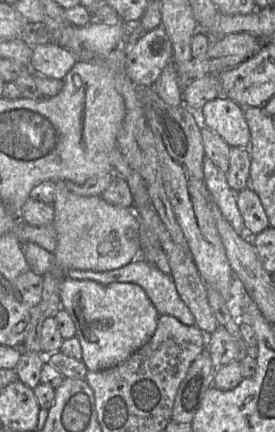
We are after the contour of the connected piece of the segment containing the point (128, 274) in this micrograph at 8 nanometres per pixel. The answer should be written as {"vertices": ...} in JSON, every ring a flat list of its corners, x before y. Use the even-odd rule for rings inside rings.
{"vertices":[[137,257,131,263,111,271,95,272,71,269,68,270,67,277,75,280,91,280,103,285,114,282,137,284,146,292,159,315,173,316,187,326,195,325,195,319,188,306,180,298,172,276,163,273,155,265,148,263,142,258]]}

